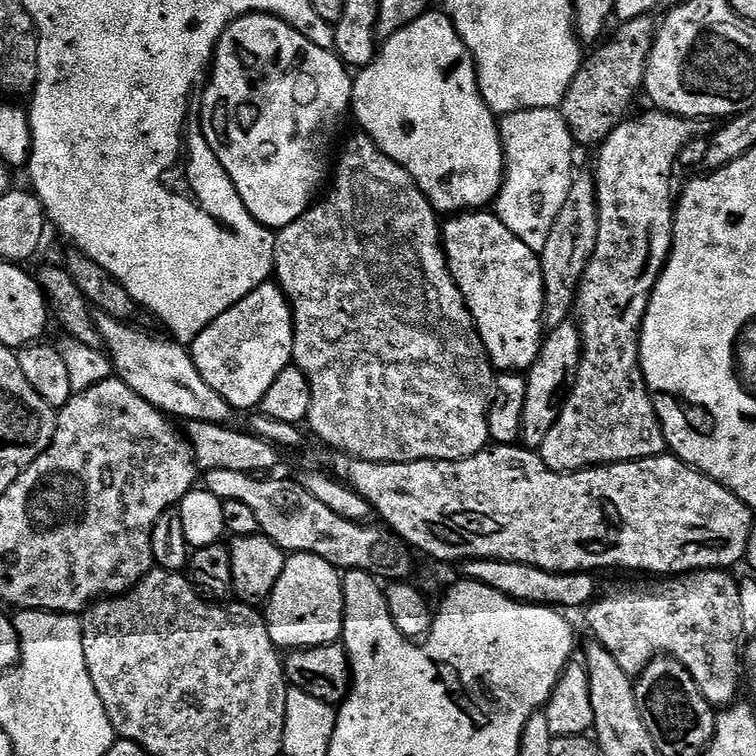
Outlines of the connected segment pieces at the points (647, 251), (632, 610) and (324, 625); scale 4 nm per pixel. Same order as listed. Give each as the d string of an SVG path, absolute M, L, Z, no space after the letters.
M651 110L645 116L637 120L625 118L599 145L596 156L596 201L598 202L598 240L594 246L594 254L588 263L586 274L582 278L580 288L576 292L576 303L574 305L574 320L580 330L580 341L584 343L584 349L580 355L580 365L576 380L572 384L572 392L568 395L568 401L564 403L562 414L558 422L554 422L554 430L546 434L546 442L538 449L546 466L555 472L579 472L581 468L591 468L601 464L621 464L627 460L645 460L655 456L663 456L666 452L664 442L664 431L660 425L658 414L652 405L652 396L644 381L644 375L640 369L640 327L644 321L644 315L648 309L648 303L652 297L654 286L658 282L661 272L664 271L664 263L672 252L672 221L674 219L674 192L672 196L672 167L677 167L680 152L688 143L705 135L704 120L688 120L684 116L671 116L668 112Z
M705 568L702 572L676 574L656 582L660 584L648 584L645 588L616 588L605 596L604 593L597 595L587 605L588 628L596 635L593 636L595 643L605 648L628 676L635 678L657 658L668 657L692 675L698 690L709 704L731 705L737 699L740 680L742 684L742 645L746 640L740 586L737 577L732 575L728 570Z
M309 552L291 553L284 561L278 586L274 586L274 590L268 595L267 608L268 633L277 649L313 648L337 643L344 634L344 582L341 569L326 562L326 558L318 558Z

